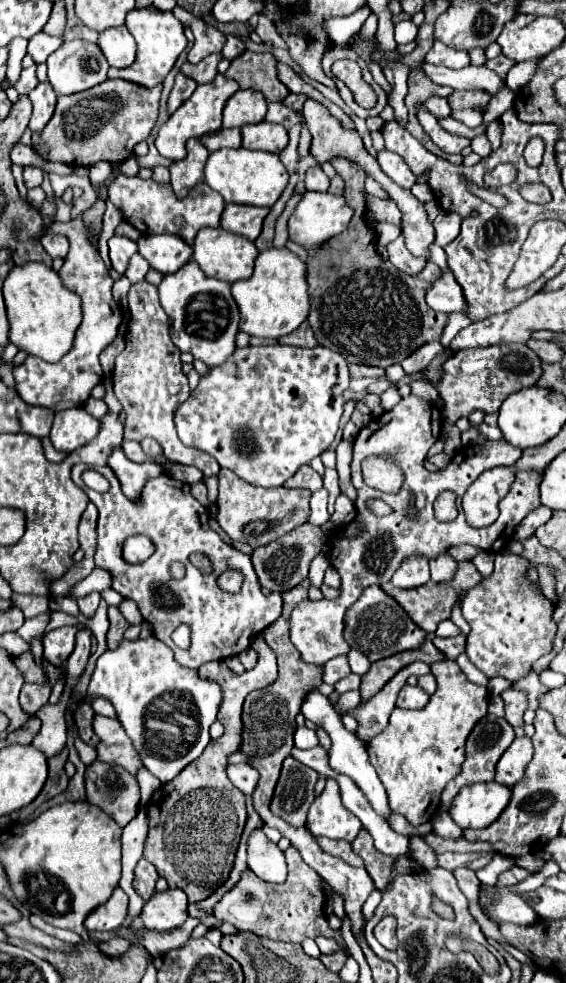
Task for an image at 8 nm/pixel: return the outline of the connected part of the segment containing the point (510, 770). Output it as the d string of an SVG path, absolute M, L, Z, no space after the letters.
M516 738L510 748L502 754L500 762L496 764L496 782L504 786L514 786L522 774L526 764L532 760L532 742L530 738Z

